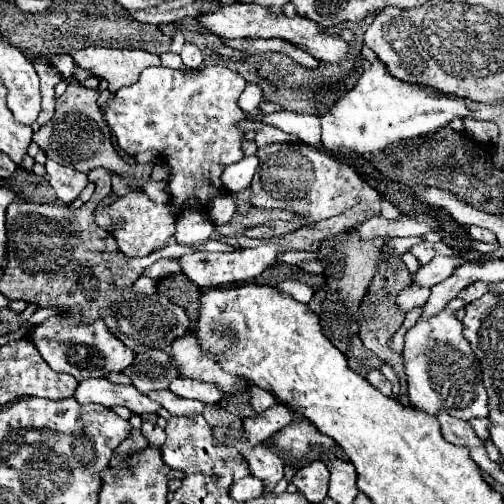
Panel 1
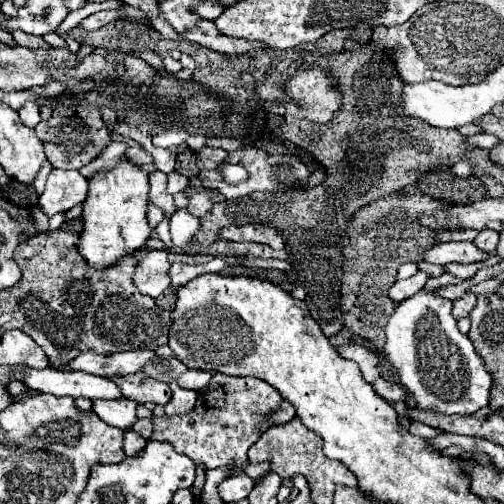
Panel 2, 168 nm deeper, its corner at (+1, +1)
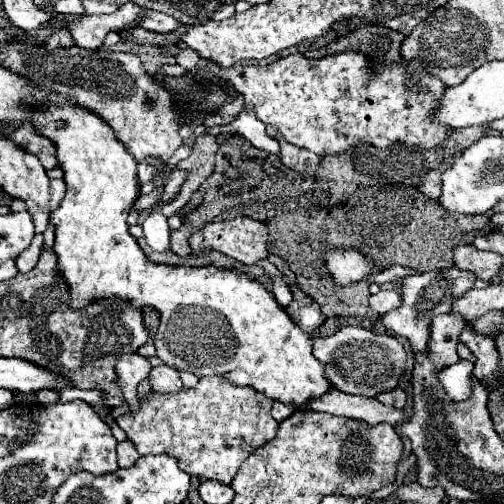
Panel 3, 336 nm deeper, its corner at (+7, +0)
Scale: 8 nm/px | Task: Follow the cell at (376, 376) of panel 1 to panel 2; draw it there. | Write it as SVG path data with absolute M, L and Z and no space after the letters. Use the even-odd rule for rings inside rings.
M379 378L379 380L373 384L373 388L375 388L375 392L377 392L383 400L387 400L387 402L405 402L405 400L407 400L407 392L405 392L399 384L395 384L395 382L389 382L389 380Z

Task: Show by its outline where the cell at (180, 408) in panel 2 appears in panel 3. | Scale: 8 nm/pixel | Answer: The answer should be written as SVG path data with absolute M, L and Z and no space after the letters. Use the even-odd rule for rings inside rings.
M167 365L151 369L149 383L151 383L153 393L165 393L167 395L167 393L177 393L183 389L179 371L173 367L167 367Z

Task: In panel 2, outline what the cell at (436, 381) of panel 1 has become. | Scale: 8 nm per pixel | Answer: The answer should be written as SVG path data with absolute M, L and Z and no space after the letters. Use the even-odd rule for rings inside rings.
M419 290L403 304L397 304L385 326L387 342L383 352L399 372L405 390L415 398L417 408L435 406L441 414L473 414L489 404L493 378L471 340L457 330L451 306L453 302L439 296L437 290Z

